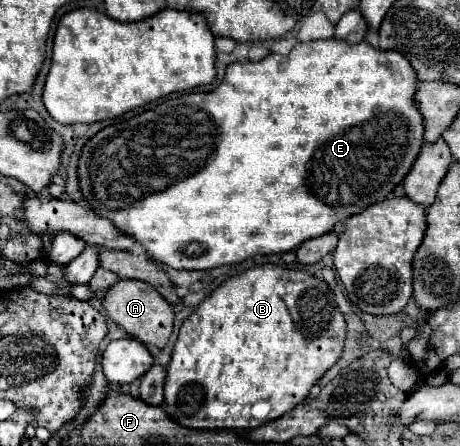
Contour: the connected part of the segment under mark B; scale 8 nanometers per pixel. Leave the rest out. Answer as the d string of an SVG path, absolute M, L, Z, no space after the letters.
M264 264L264 266L250 268L238 276L232 276L220 288L216 288L208 298L204 298L204 302L196 308L196 312L182 324L180 334L174 344L170 364L166 366L164 404L162 406L166 408L166 414L170 420L178 422L180 426L188 426L192 430L254 430L260 424L274 420L304 402L310 388L318 382L318 378L322 378L324 372L340 358L342 348L344 348L344 338L346 338L346 322L344 322L340 308L336 306L334 292L330 292L326 282L322 282L302 270L280 268L276 264Z

